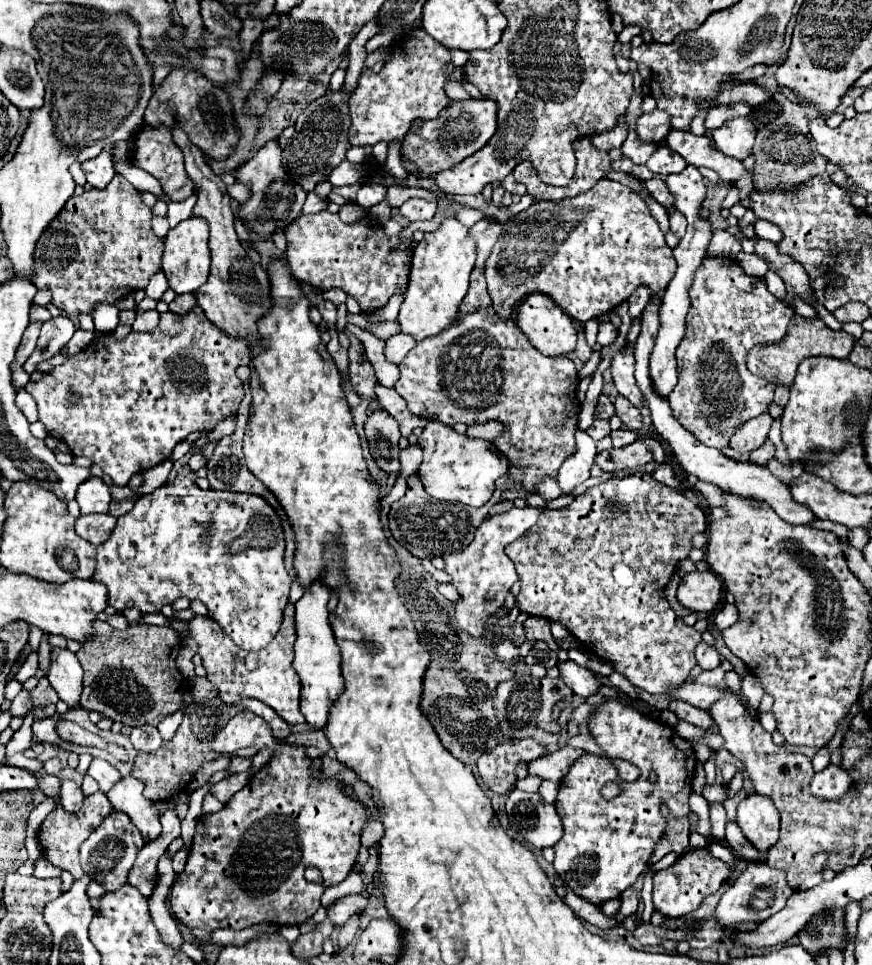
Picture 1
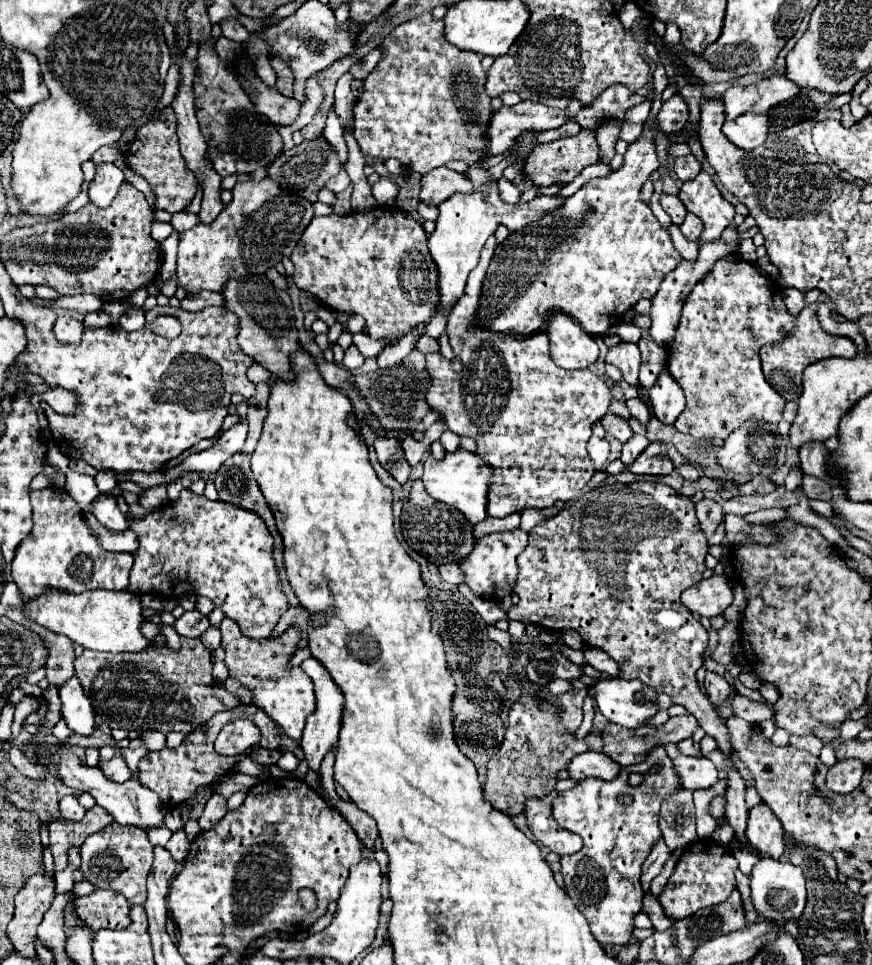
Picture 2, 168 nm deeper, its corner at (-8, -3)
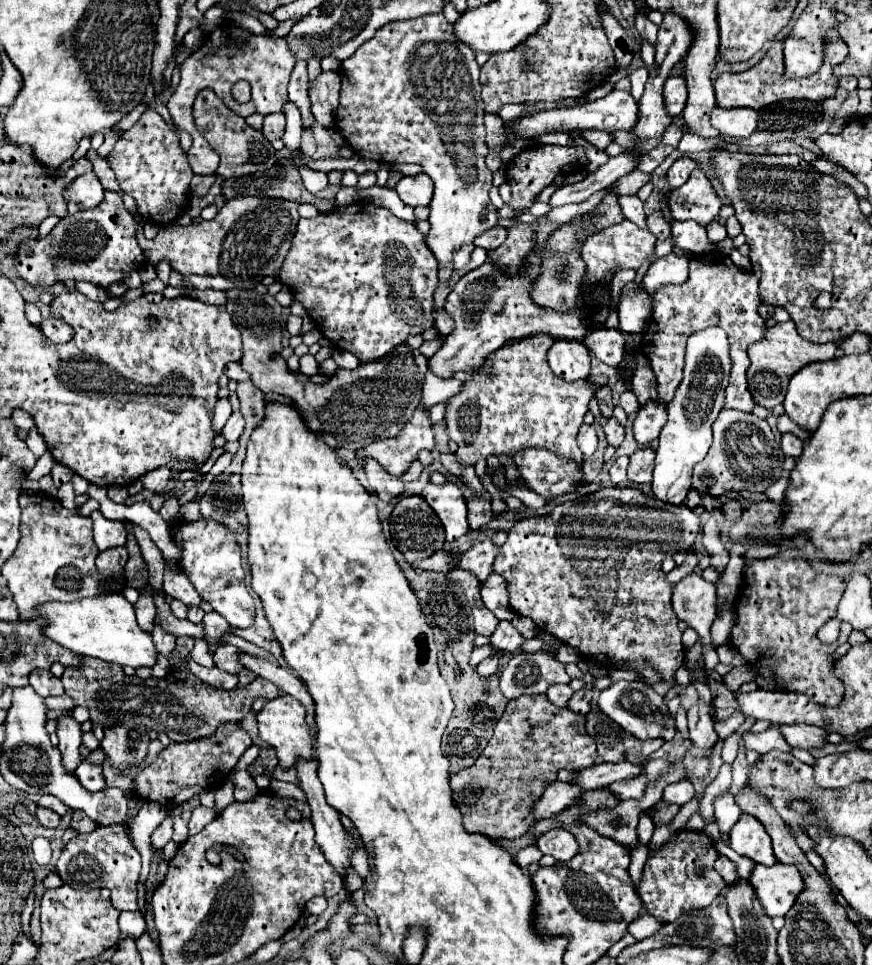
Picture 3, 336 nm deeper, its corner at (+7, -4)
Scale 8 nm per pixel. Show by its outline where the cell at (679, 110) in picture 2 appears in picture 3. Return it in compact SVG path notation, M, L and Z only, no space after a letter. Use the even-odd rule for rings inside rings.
M682 75L668 77L668 81L664 85L664 101L666 101L666 109L672 117L682 113L686 99L688 99L688 87L684 85L684 77Z

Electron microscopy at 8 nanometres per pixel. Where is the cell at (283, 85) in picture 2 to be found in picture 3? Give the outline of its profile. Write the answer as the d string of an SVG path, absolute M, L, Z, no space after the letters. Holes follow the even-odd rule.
M224 21L208 37L228 37L228 39L206 39L206 43L194 55L190 55L188 63L182 65L182 79L180 79L178 91L172 93L170 101L166 103L170 115L174 117L174 125L188 131L194 139L192 149L188 151L188 163L196 175L214 175L218 169L218 155L212 153L212 147L208 145L208 141L204 141L204 137L200 137L200 133L194 125L192 103L194 103L196 95L202 89L212 89L240 117L248 117L252 113L260 113L260 115L282 113L284 105L288 103L288 91L286 91L288 79L290 79L292 67L296 63L296 57L292 57L292 51L288 49L288 43L284 39L252 35L250 31L238 27L236 23L230 23L230 21ZM240 79L246 79L248 83L252 81L250 83L252 87L260 85L256 91L252 89L252 99L250 99L250 103L244 103L244 105L236 103L232 97L232 85Z

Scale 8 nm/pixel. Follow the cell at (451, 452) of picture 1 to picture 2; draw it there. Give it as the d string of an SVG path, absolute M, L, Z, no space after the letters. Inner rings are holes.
M459 446L455 452L445 452L441 460L429 456L423 466L425 466L423 484L429 496L457 508L467 516L471 524L477 524L487 518L487 494L489 494L495 470L491 470L491 466L479 454L467 452Z

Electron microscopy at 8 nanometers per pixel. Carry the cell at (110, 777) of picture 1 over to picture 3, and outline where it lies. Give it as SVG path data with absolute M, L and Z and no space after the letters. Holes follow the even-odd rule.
M82 761L76 769L76 777L80 785L84 785L84 789L88 791L100 791L106 787L106 781L102 777L102 765L92 765L88 761Z

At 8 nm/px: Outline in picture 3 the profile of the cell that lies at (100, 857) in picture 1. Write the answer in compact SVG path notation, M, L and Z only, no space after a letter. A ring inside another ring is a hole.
M98 825L92 833L76 835L72 841L64 845L60 859L56 861L56 873L60 875L62 883L70 885L72 889L110 889L112 905L118 911L138 911L136 883L140 875L140 853L130 843L126 829L122 825Z

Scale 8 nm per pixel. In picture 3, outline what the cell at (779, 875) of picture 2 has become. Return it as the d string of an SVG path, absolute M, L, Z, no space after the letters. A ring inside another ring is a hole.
M774 863L772 867L764 867L764 865L756 865L750 883L758 895L758 899L762 901L768 917L784 917L788 913L788 909L792 909L792 905L796 903L796 895L800 895L804 891L804 881L800 877L800 871L794 865L784 865L784 863Z

